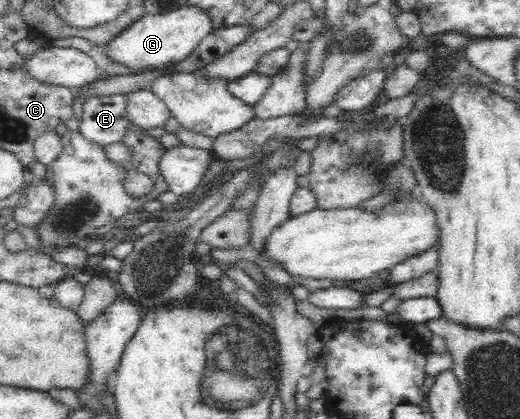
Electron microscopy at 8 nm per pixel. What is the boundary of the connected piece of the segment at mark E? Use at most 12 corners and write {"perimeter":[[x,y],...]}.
{"perimeter":[[125,94],[88,97],[81,135],[102,146],[129,130]]}

